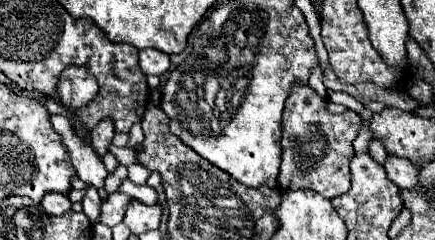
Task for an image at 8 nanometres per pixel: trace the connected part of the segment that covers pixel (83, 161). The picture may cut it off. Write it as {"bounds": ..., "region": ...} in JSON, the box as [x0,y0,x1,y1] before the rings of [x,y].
{"bounds":[49,115,107,189],"region":[[[49,115],[49,121],[55,129],[55,133],[61,137],[61,143],[69,151],[71,163],[77,171],[77,177],[85,185],[93,185],[97,189],[103,187],[103,181],[107,177],[107,169],[99,157],[95,157],[95,151],[91,145],[87,145],[71,127],[71,121],[63,115]]]}

